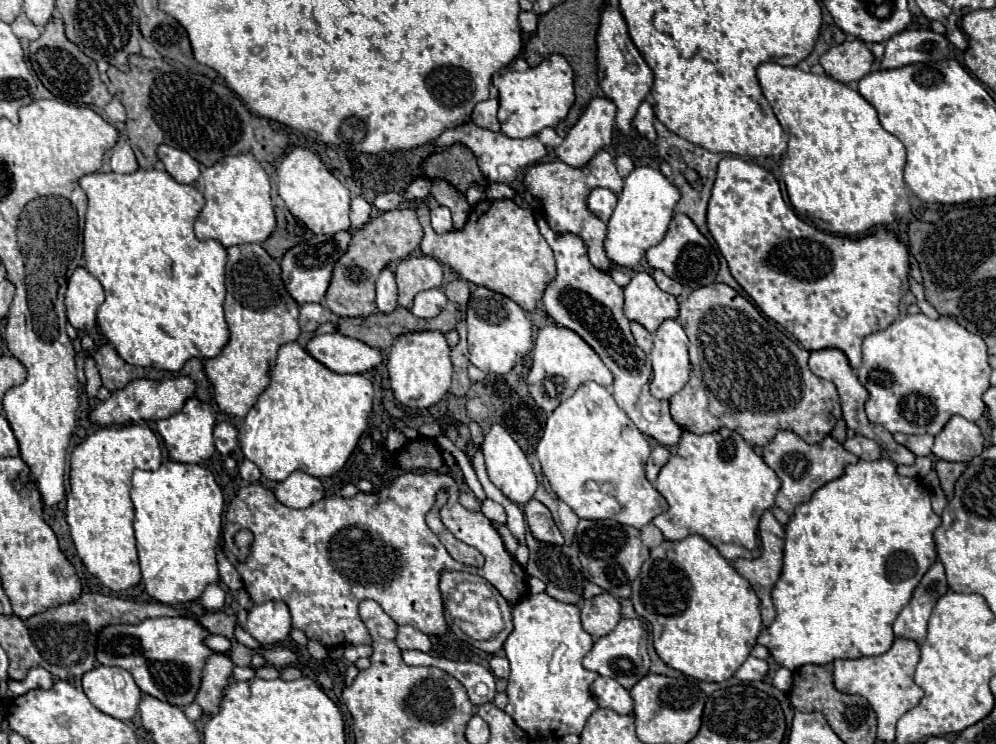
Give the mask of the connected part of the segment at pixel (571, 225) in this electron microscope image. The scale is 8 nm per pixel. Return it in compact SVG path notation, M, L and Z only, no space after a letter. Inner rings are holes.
M598 151L596 157L584 167L570 167L562 161L534 165L526 171L524 185L540 201L552 231L556 231L556 233L574 233L574 235L582 237L582 241L588 247L588 257L590 257L592 265L600 271L608 271L612 267L612 263L610 263L610 259L606 257L606 251L604 251L604 239L606 239L608 227L594 213L590 213L588 207L586 207L586 199L588 199L590 191L596 189L596 187L612 189L616 195L622 191L624 181L616 173L616 165L614 165L614 159L610 157L610 153Z

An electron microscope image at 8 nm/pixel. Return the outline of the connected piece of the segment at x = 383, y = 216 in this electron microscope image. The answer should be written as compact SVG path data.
M394 209L380 213L378 217L370 219L364 227L354 231L354 239L348 251L336 261L332 281L328 293L324 297L324 305L338 317L368 317L376 311L374 301L374 285L380 271L394 261L406 259L422 241L422 227L418 223L416 213L406 209Z

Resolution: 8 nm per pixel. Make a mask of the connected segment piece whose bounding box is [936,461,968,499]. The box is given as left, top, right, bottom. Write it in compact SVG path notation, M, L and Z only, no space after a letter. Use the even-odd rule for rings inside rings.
M938 461L936 463L936 473L940 477L940 485L942 485L948 499L954 493L954 483L958 481L960 473L964 473L966 467L968 467L966 463L950 463L950 461Z

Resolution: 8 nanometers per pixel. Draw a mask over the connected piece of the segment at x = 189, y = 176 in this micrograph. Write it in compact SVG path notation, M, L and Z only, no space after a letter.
M160 145L158 147L158 157L164 163L166 171L178 181L178 183L196 183L200 177L200 163L190 157L186 151L174 149L170 145Z

